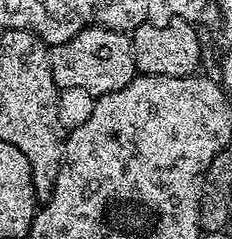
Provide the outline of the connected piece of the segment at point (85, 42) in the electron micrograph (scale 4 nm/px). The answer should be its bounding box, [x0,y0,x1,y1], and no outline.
[50,27,137,97]

